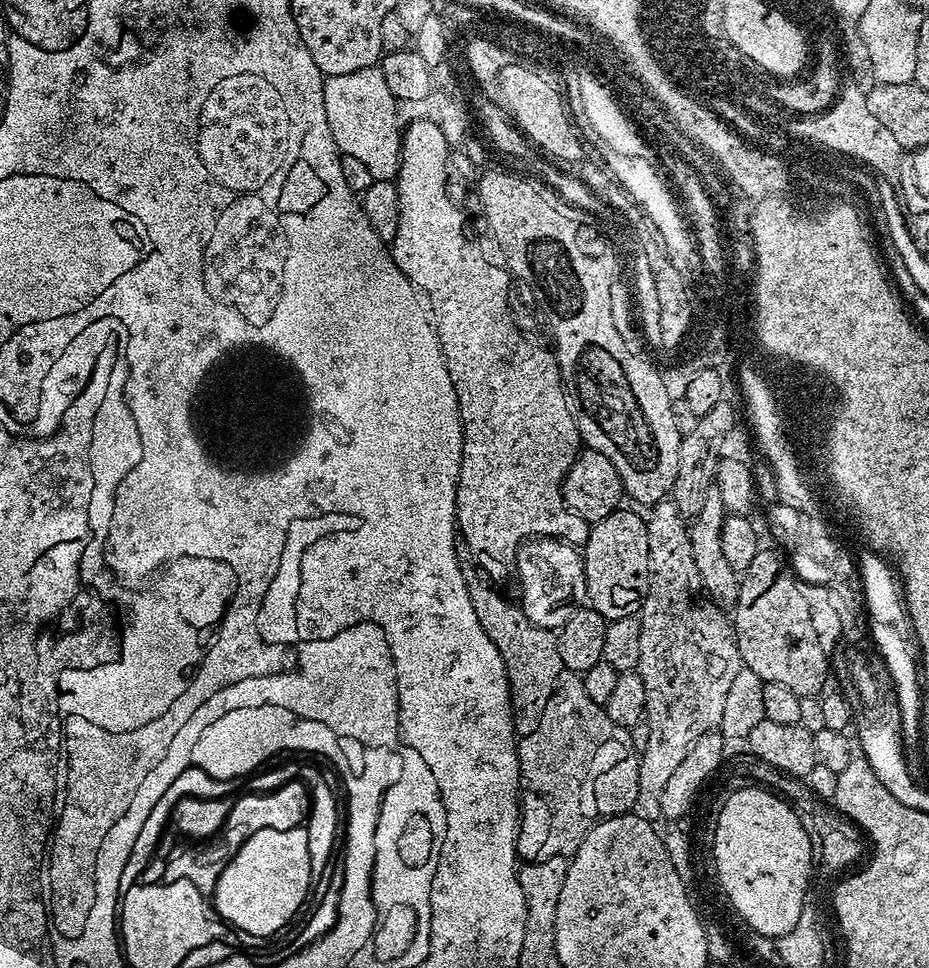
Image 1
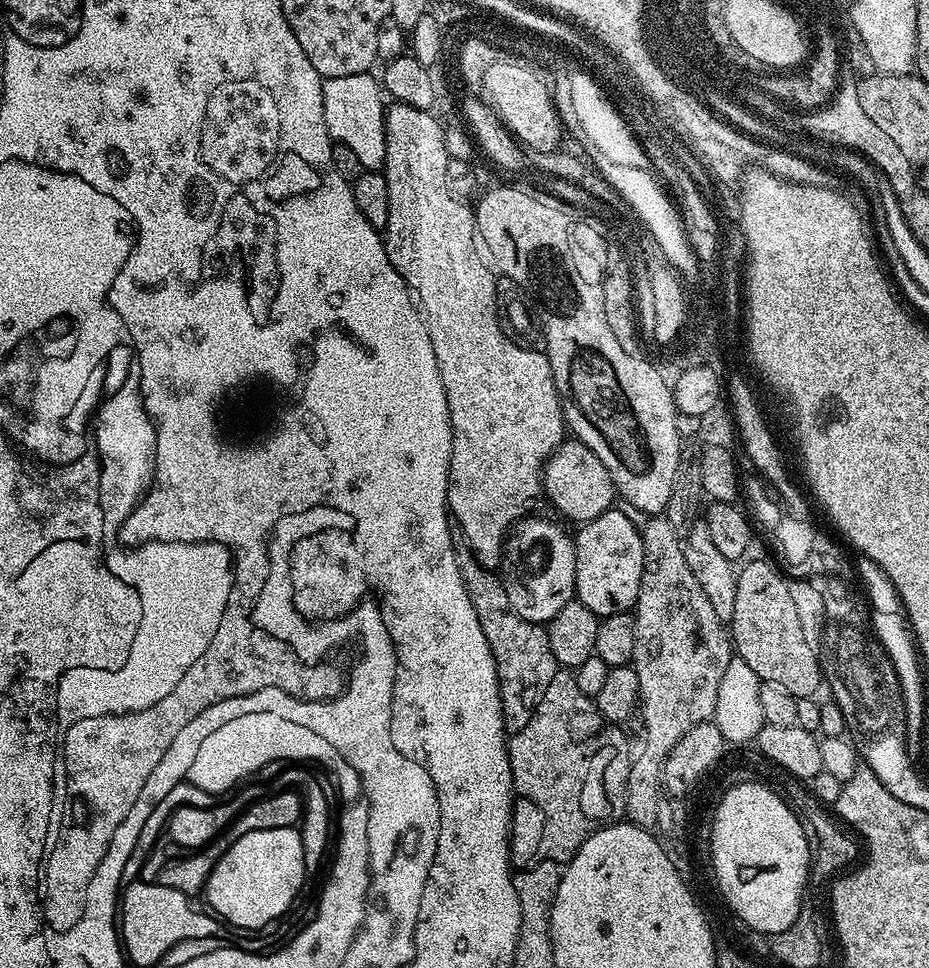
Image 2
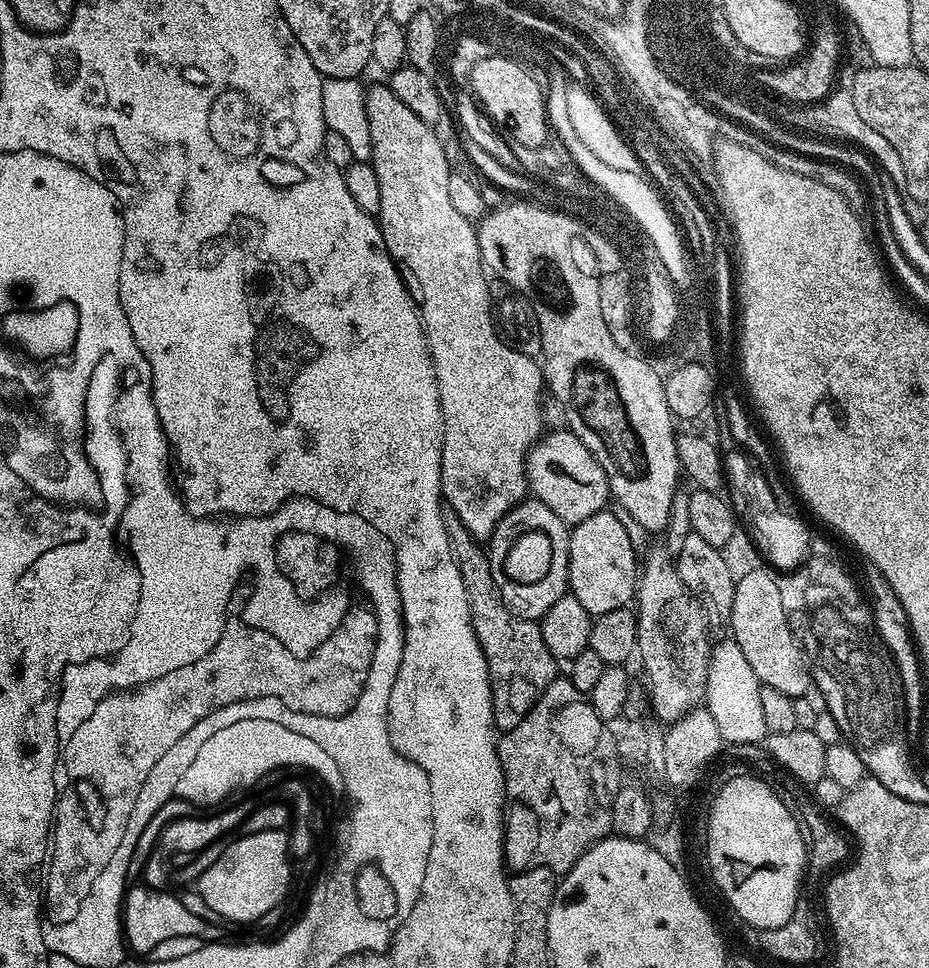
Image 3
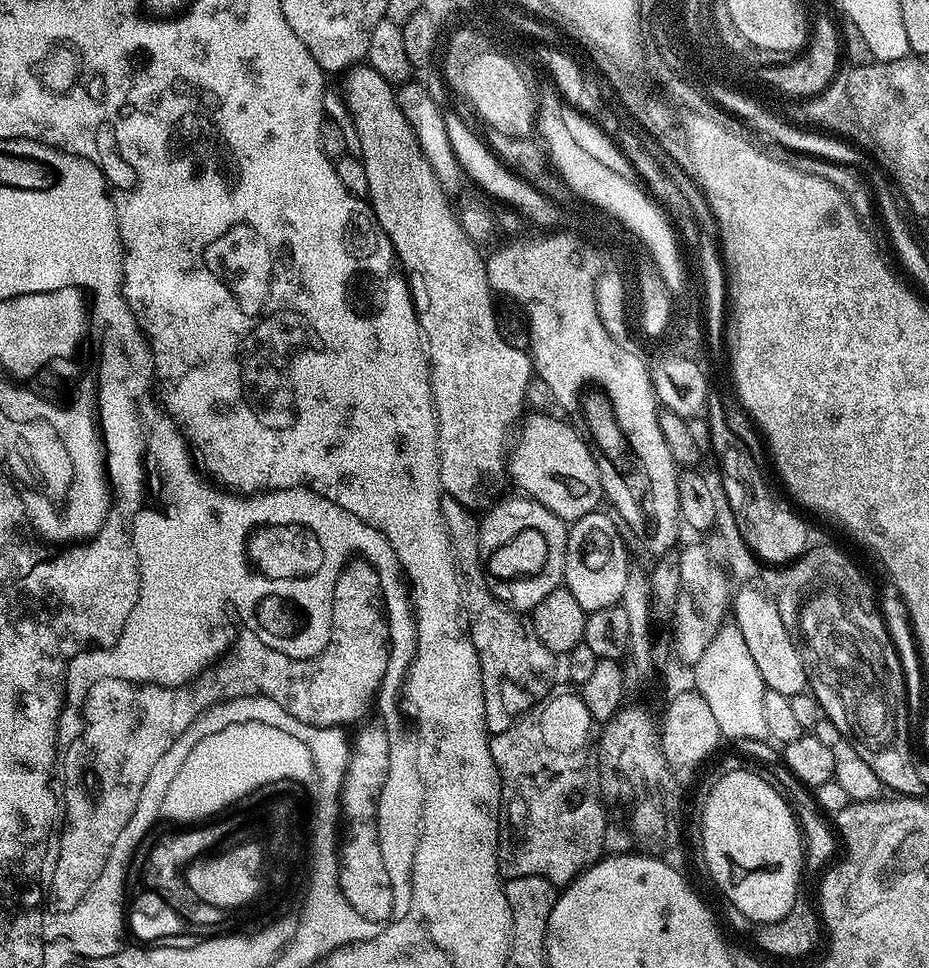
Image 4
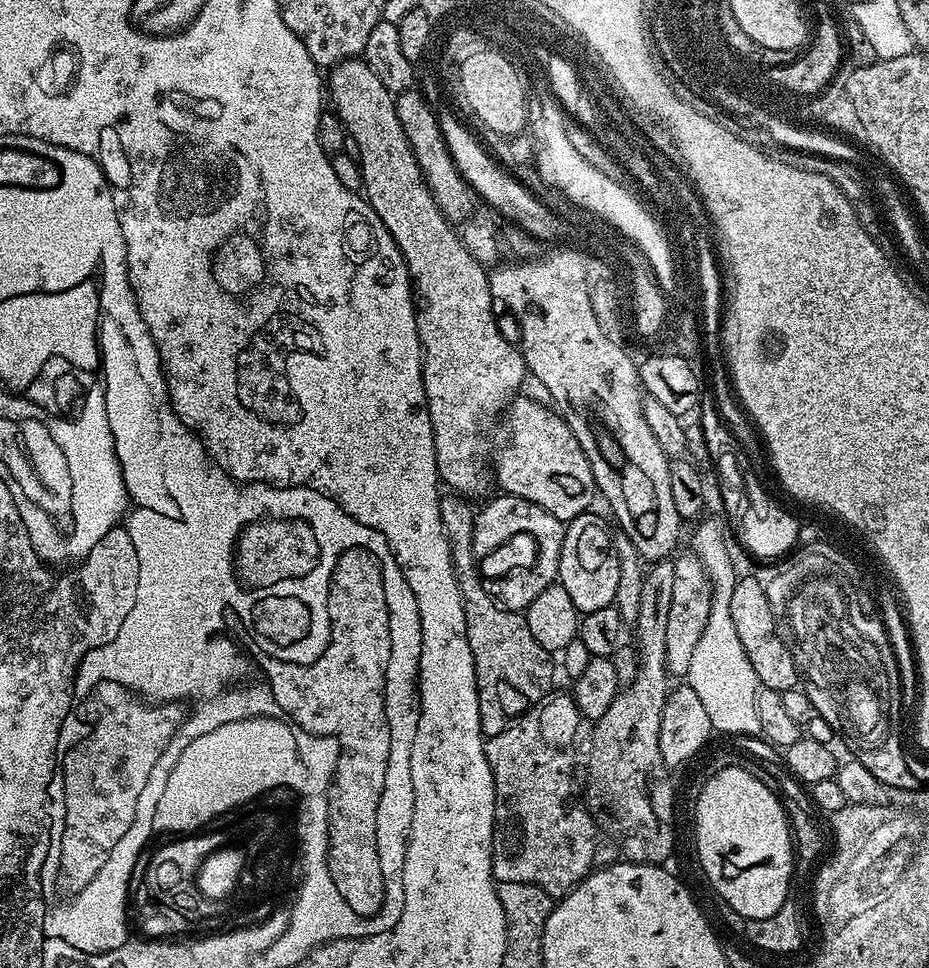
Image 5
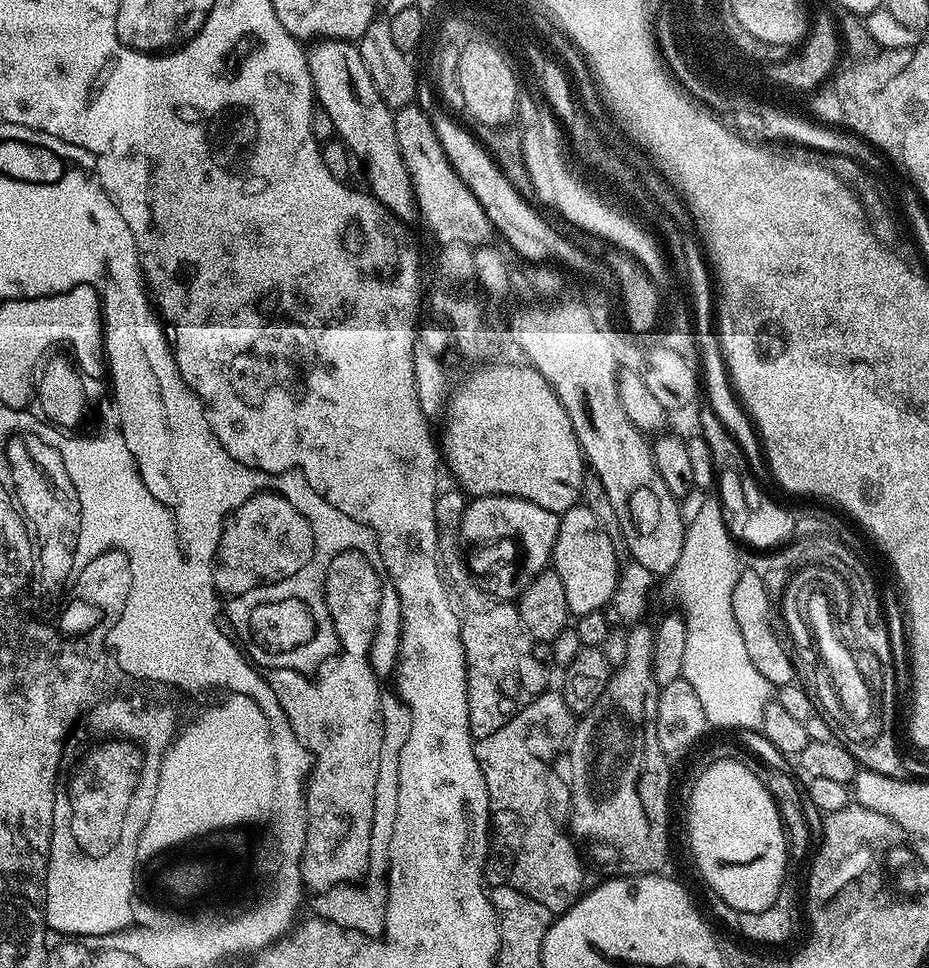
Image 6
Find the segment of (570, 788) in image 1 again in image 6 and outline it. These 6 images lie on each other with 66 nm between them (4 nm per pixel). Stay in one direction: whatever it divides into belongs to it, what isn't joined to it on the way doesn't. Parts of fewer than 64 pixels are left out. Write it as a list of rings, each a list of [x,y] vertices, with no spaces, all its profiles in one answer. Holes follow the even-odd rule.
[[[546,690],[538,698],[534,698],[529,704],[525,704],[515,716],[511,716],[506,722],[506,726],[502,726],[502,730],[494,730],[494,734],[486,734],[486,738],[475,741],[474,758],[478,758],[478,766],[482,770],[482,778],[486,778],[486,786],[488,787],[488,807],[490,809],[490,876],[496,884],[509,884],[514,890],[518,890],[522,894],[526,894],[530,898],[534,898],[536,902],[542,902],[542,906],[546,906],[554,914],[566,911],[571,904],[575,904],[585,891],[584,884],[584,864],[580,861],[582,857],[581,849],[574,842],[564,840],[564,836],[560,836],[560,832],[556,832],[556,824],[552,817],[552,805],[548,795],[548,763],[552,757],[552,748],[556,748],[558,738],[560,736],[568,736],[568,724],[572,724],[572,720],[568,720],[568,712],[566,702],[563,695],[559,691]]]

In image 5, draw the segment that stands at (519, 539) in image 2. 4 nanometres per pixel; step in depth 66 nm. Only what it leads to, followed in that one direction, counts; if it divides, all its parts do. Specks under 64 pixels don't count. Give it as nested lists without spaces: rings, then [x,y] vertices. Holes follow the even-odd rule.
[[[507,494],[493,495],[487,501],[484,509],[475,513],[474,538],[472,539],[472,552],[477,558],[490,554],[496,547],[502,546],[503,542],[516,534],[530,534],[537,542],[537,548],[543,551],[540,555],[539,569],[529,577],[510,578],[498,587],[498,596],[503,607],[509,608],[512,612],[523,613],[529,602],[542,590],[546,590],[548,584],[557,583],[560,575],[560,555],[562,554],[562,542],[564,541],[565,521],[554,518],[542,506],[531,504],[526,498],[518,498]]]

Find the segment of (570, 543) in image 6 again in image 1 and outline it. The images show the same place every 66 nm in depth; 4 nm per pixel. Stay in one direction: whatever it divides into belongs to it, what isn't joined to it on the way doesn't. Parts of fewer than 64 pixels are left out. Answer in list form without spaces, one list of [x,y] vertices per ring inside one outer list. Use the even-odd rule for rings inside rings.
[[[617,510],[595,521],[588,529],[588,540],[582,546],[584,586],[587,603],[605,621],[636,616],[648,590],[650,569],[647,554],[645,517],[636,512]]]

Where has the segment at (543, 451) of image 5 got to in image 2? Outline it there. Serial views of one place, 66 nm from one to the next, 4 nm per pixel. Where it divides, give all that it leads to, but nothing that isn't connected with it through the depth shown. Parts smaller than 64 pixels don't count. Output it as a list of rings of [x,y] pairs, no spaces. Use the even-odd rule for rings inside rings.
[[[575,438],[565,439],[564,443],[544,461],[542,492],[546,500],[565,516],[565,521],[576,520],[575,522],[587,522],[598,518],[598,514],[613,507],[612,496],[617,495],[616,486],[606,466],[602,466],[602,462],[598,462],[593,452]]]

